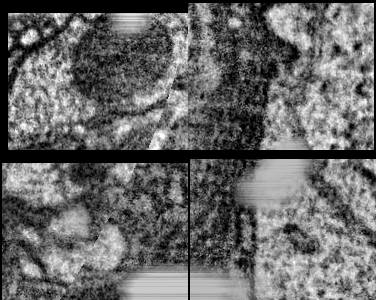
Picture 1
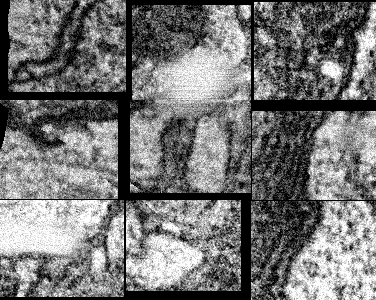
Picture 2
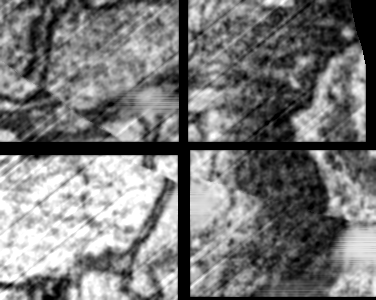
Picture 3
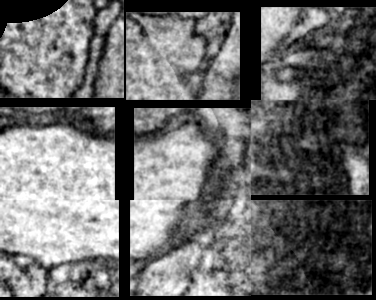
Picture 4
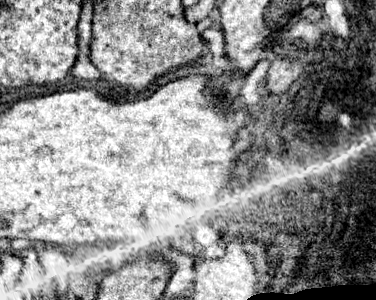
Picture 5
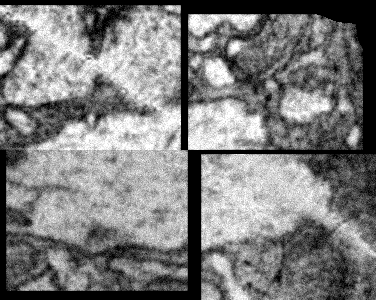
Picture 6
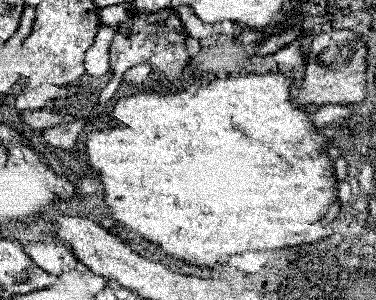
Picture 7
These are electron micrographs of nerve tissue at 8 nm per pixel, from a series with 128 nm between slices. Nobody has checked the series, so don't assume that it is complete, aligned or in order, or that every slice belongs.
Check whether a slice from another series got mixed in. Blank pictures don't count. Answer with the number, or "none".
none

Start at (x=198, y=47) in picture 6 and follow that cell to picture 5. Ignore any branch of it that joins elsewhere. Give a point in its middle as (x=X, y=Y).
(x=195, y=15)

